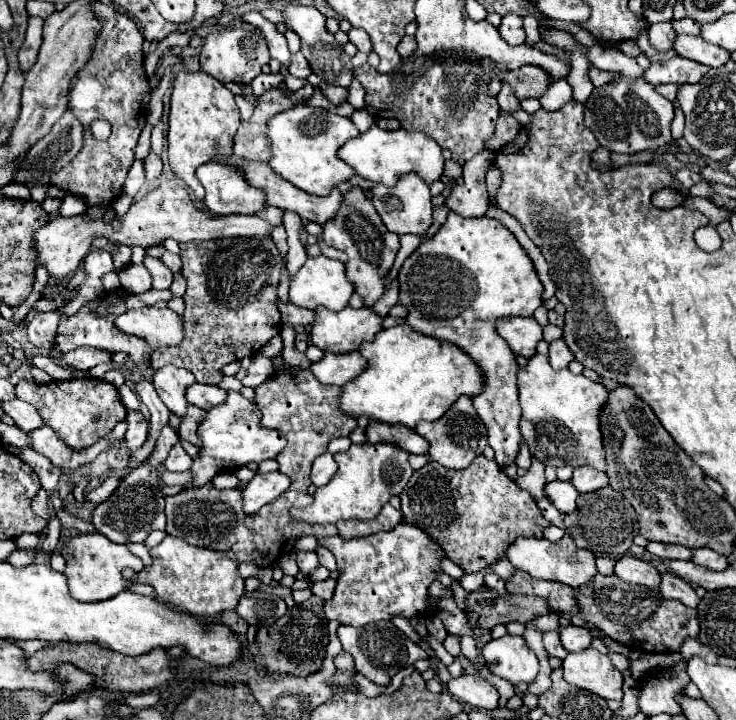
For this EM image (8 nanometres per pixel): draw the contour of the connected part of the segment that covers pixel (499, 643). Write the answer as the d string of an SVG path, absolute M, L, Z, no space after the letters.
M505 634L497 640L491 640L483 646L481 656L491 674L511 682L513 686L519 682L533 682L539 672L539 660L525 644L523 636Z

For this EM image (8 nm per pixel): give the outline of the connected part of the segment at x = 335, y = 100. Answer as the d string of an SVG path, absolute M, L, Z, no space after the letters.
M321 82L319 90L321 90L321 92L323 92L323 96L325 96L325 98L327 98L331 104L335 104L335 106L343 104L343 102L347 100L347 96L349 96L349 88L331 86L331 84L325 84L325 82Z

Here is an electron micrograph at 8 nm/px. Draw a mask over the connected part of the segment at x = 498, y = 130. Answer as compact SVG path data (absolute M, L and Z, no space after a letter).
M499 112L499 120L495 126L495 132L489 140L485 140L485 150L499 150L501 146L505 146L509 140L513 140L513 136L519 130L519 122L515 118L511 118L507 112Z

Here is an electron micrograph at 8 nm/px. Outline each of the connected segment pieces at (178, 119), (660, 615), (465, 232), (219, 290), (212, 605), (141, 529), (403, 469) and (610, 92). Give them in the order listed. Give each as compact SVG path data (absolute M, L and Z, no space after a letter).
M183 70L173 80L171 110L169 110L169 166L171 172L181 178L193 192L197 200L203 200L203 186L195 176L195 170L221 156L233 154L233 136L239 128L239 108L233 94L215 78L205 72L187 72Z
M515 570L513 576L507 580L509 594L527 594L527 596L541 596L547 600L553 612L569 612L573 616L583 618L589 624L601 628L601 632L615 642L627 646L629 650L641 652L679 652L685 638L697 638L699 620L697 610L685 608L677 600L665 600L661 592L655 588L641 588L637 584L623 582L615 574L603 576L597 574L591 582L571 588L561 582L547 582L531 578L523 570Z
M449 212L447 222L439 228L439 232L425 240L401 266L399 270L401 294L399 302L407 306L407 324L419 334L429 334L439 340L447 340L463 348L475 362L481 366L485 374L485 388L479 396L475 396L473 406L477 416L483 420L489 436L489 446L495 450L495 462L503 470L515 464L521 444L519 420L521 406L517 400L517 362L515 354L507 348L503 340L499 340L495 332L495 320L499 316L533 316L533 312L541 306L543 284L537 276L533 260L517 242L513 232L509 232L499 220L493 218L463 218L455 212Z
M269 236L229 238L209 242L187 242L181 246L183 270L187 280L185 300L185 338L179 346L157 350L149 368L157 370L165 364L193 372L199 384L219 384L221 368L233 358L255 356L261 346L275 338L281 330L281 312L277 308L277 286L285 258L279 254Z
M165 536L165 540L149 552L151 552L153 564L143 568L135 576L135 580L141 584L153 586L161 602L167 602L181 612L189 612L203 620L215 618L215 614L223 610L233 610L241 594L245 592L243 578L237 570L239 564L217 550L197 548L191 544L185 544L185 540Z
M165 426L161 430L161 436L157 440L157 446L149 458L149 462L145 466L135 468L131 474L127 474L117 490L101 504L97 504L97 508L93 510L93 524L95 528L105 534L111 542L115 544L133 544L133 542L145 542L145 538L149 536L149 532L153 530L165 530L165 500L163 500L163 492L161 492L161 482L159 482L159 468L163 466L169 450L179 442L177 432L171 426Z
M351 444L347 452L339 452L333 456L337 462L337 472L329 480L329 484L319 486L315 492L315 502L303 510L293 510L291 516L295 520L303 520L309 524L335 524L337 520L371 520L377 516L383 504L389 502L391 496L399 496L409 482L413 468L409 464L409 452L395 444Z
M617 76L611 82L593 88L593 96L585 102L585 124L595 134L601 146L635 154L641 150L657 150L673 142L671 136L671 120L673 120L673 104L655 92L655 88L643 78L625 78Z

